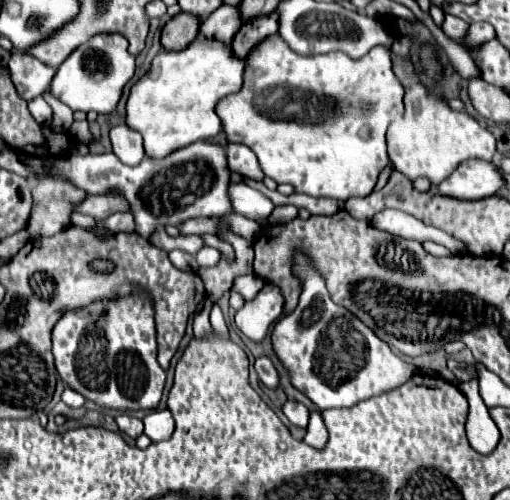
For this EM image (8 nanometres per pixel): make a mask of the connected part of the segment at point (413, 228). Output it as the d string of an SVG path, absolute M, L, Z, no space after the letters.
M385 209L373 216L371 224L380 230L399 236L399 238L411 238L411 240L419 240L419 242L433 240L437 244L447 246L455 254L465 252L463 242L455 240L453 236L445 234L443 230L437 230L433 226L423 224L421 220L417 220L417 218L413 218L413 216L405 214L405 212L401 214L393 209Z

